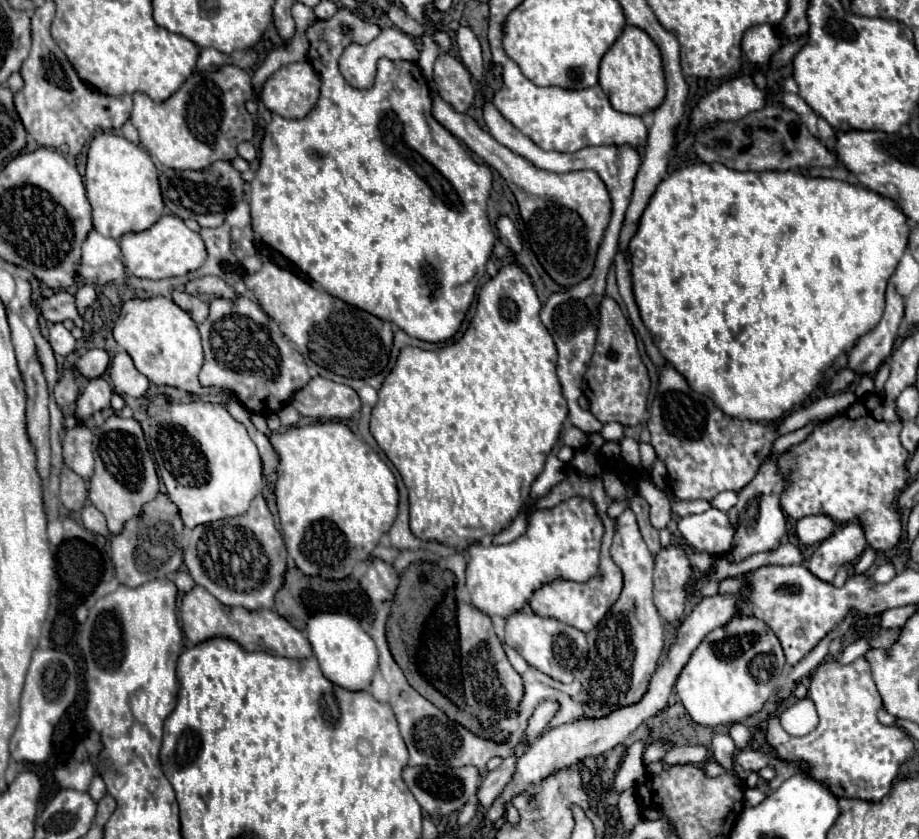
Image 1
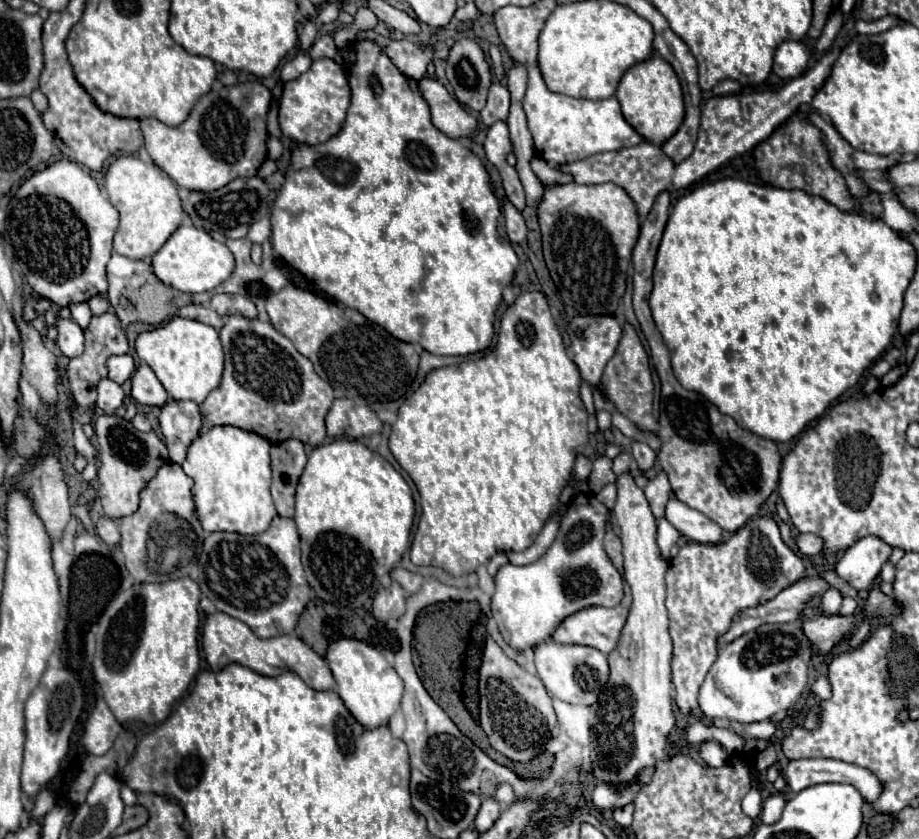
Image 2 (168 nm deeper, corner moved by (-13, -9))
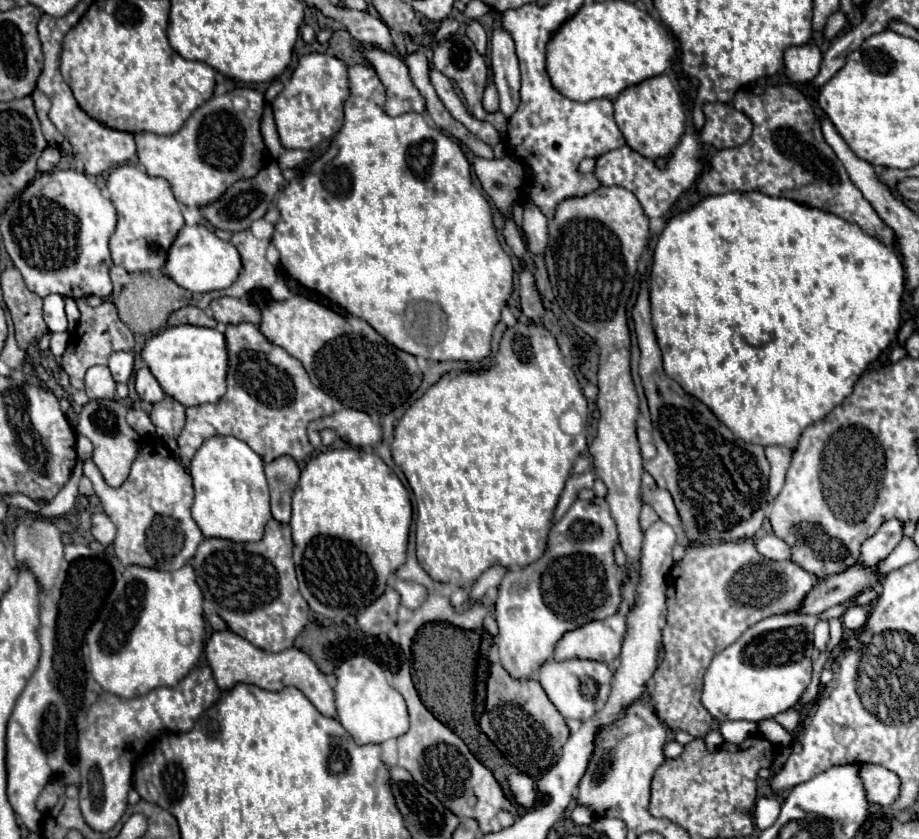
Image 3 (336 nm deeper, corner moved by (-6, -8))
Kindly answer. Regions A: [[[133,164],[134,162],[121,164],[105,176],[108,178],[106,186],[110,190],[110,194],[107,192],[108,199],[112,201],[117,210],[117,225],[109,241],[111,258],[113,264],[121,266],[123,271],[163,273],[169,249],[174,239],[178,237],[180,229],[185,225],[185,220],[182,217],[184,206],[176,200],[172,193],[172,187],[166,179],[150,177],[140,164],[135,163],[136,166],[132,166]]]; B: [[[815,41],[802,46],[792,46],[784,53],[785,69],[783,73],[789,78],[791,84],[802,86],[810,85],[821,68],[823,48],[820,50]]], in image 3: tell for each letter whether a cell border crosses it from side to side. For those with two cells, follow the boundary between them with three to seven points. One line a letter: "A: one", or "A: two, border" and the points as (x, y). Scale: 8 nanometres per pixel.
A: one
B: one

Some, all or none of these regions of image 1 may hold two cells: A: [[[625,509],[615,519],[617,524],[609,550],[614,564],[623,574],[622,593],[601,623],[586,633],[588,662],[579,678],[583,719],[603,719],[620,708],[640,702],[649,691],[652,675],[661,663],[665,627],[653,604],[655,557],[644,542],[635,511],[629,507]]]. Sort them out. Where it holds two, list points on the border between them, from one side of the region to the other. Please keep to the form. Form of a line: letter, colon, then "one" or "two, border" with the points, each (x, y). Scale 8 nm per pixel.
A: one

